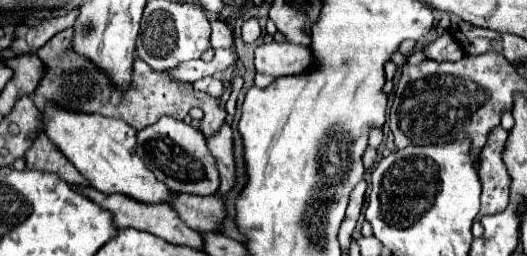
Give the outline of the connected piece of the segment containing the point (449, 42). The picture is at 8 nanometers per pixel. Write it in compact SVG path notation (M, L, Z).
M445 32L437 40L429 42L423 48L423 52L425 52L425 56L429 60L435 60L435 62L457 62L457 60L461 60L465 56L463 48L459 46L459 42L449 32Z

